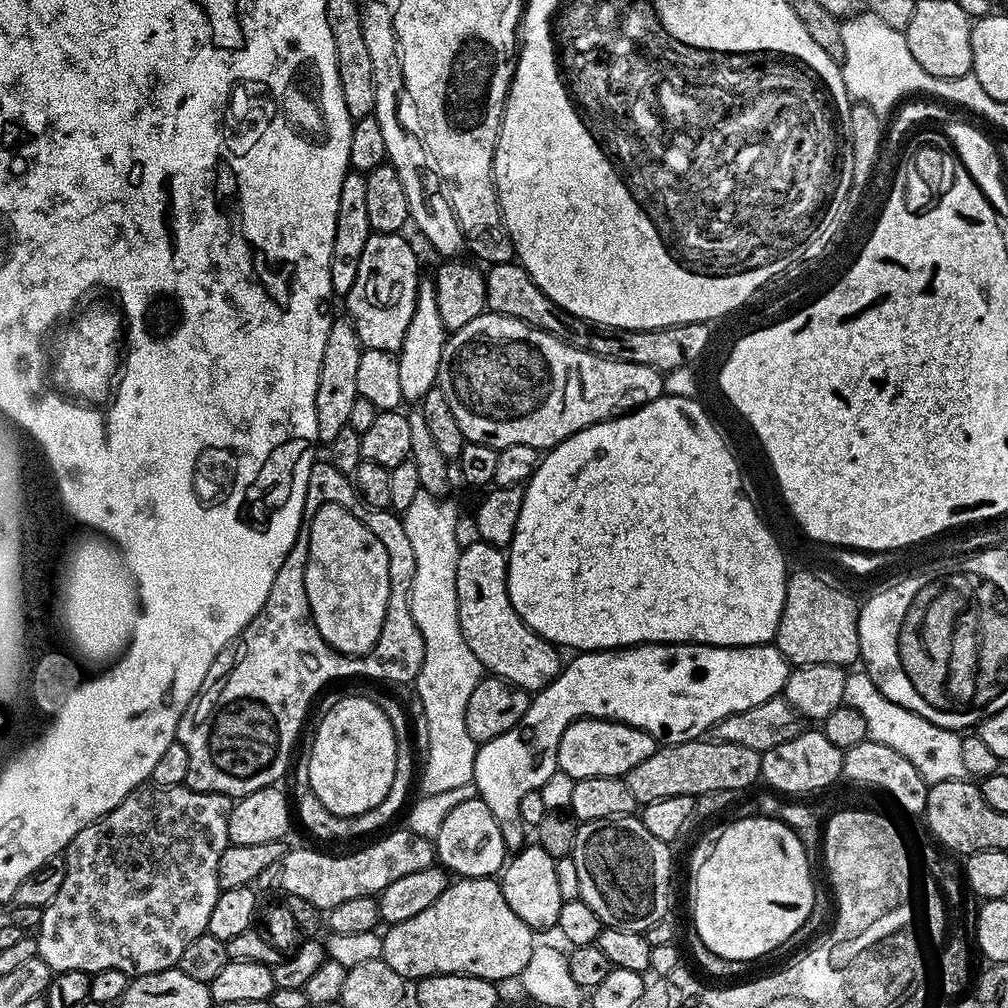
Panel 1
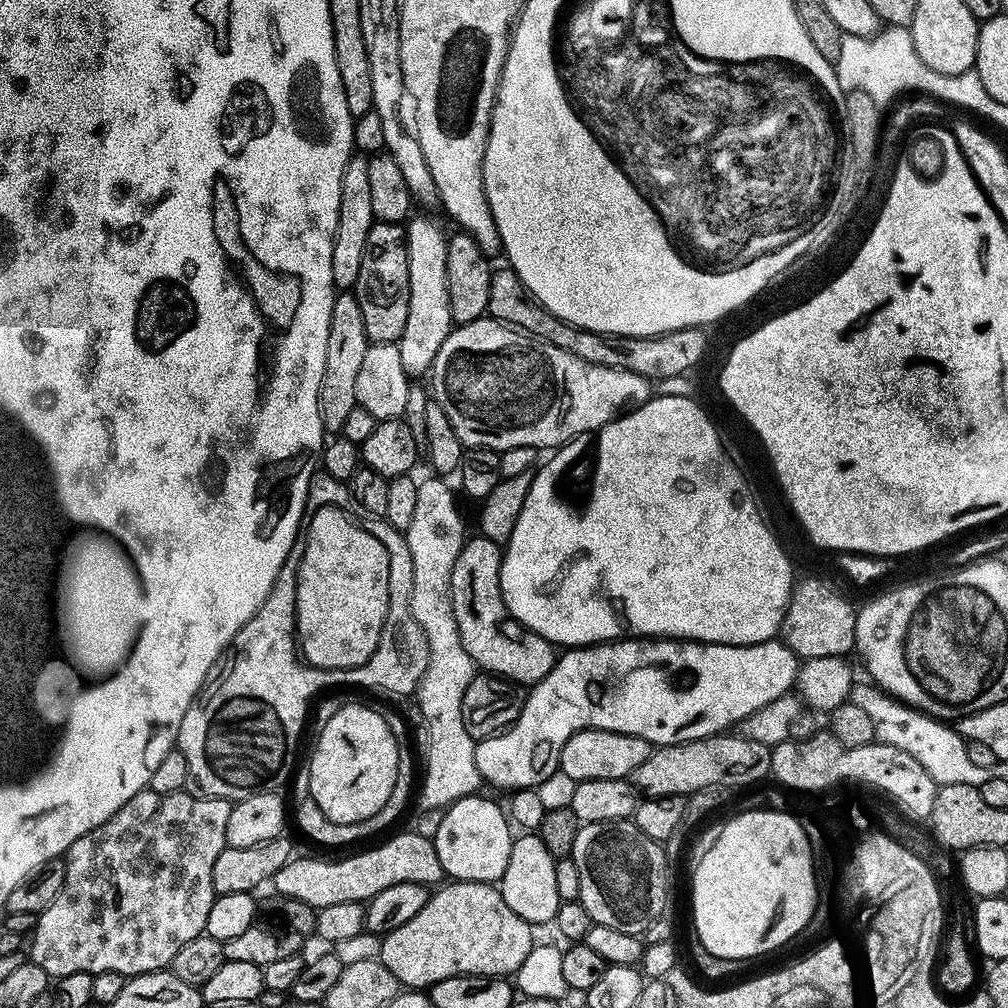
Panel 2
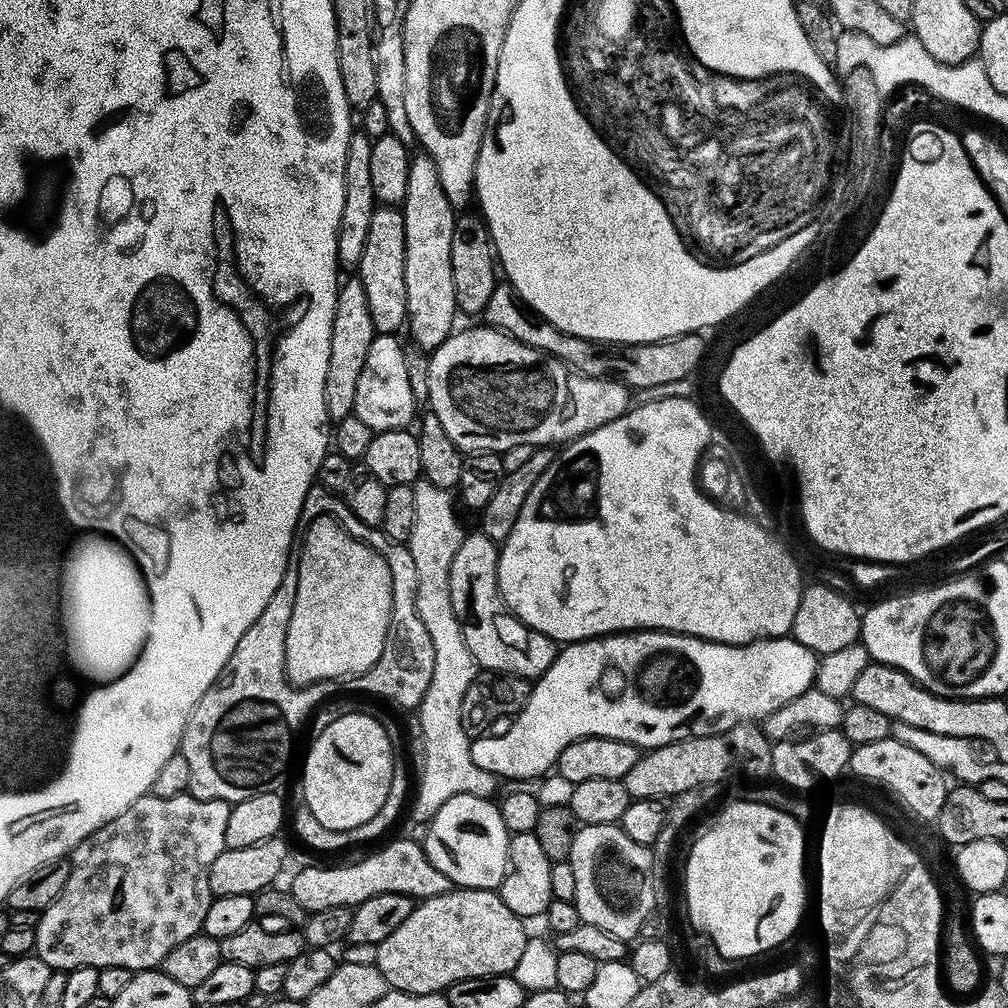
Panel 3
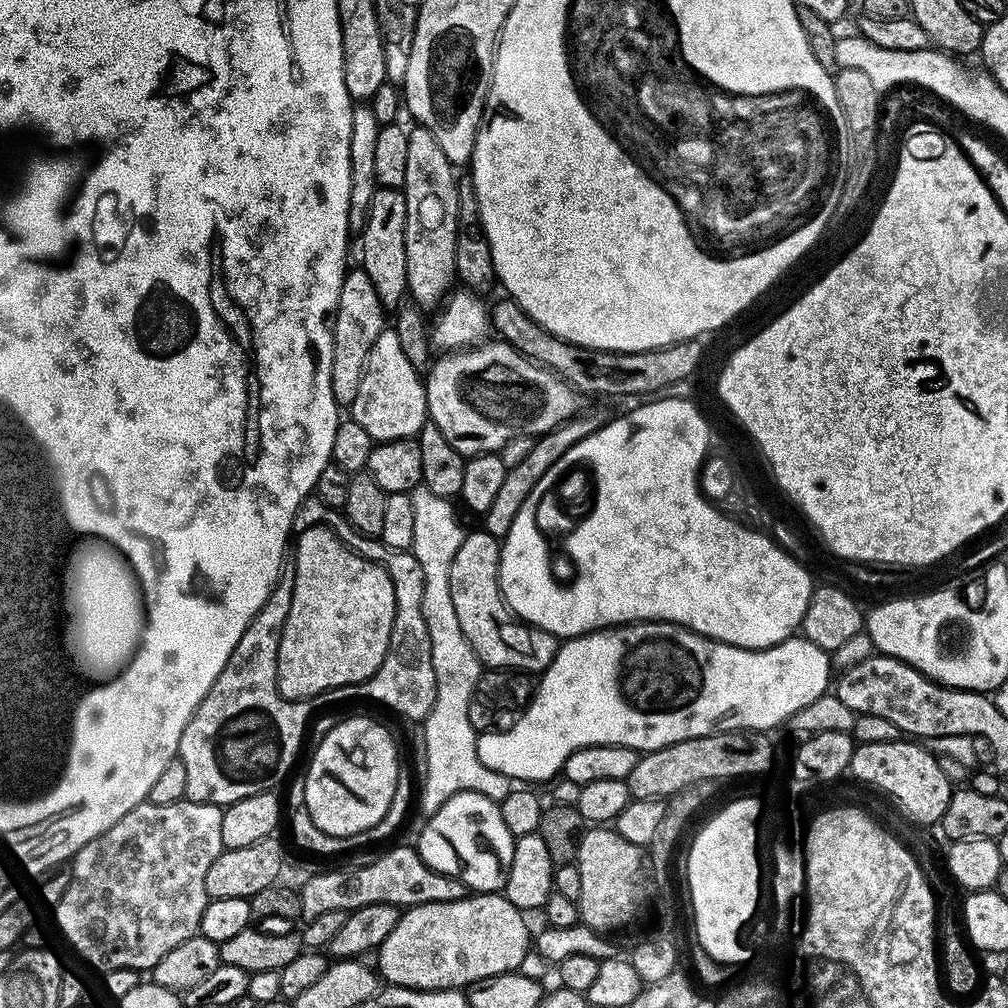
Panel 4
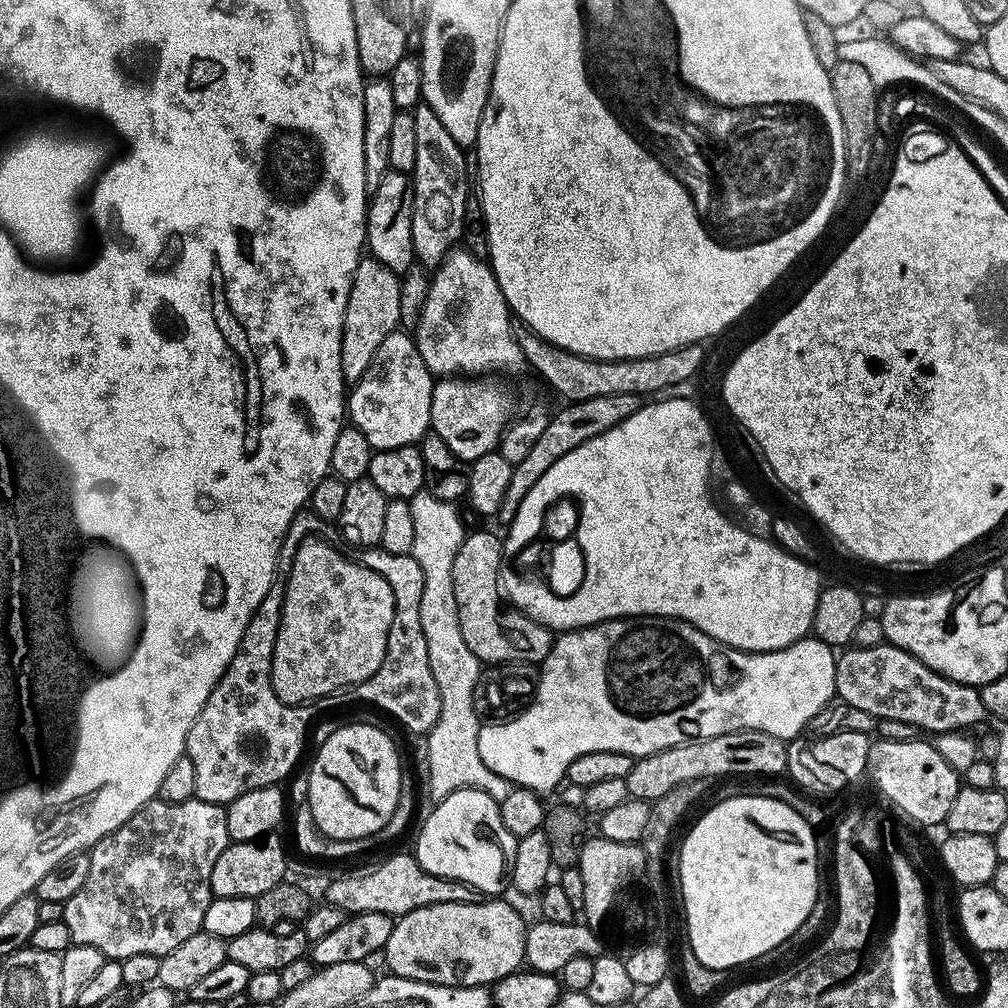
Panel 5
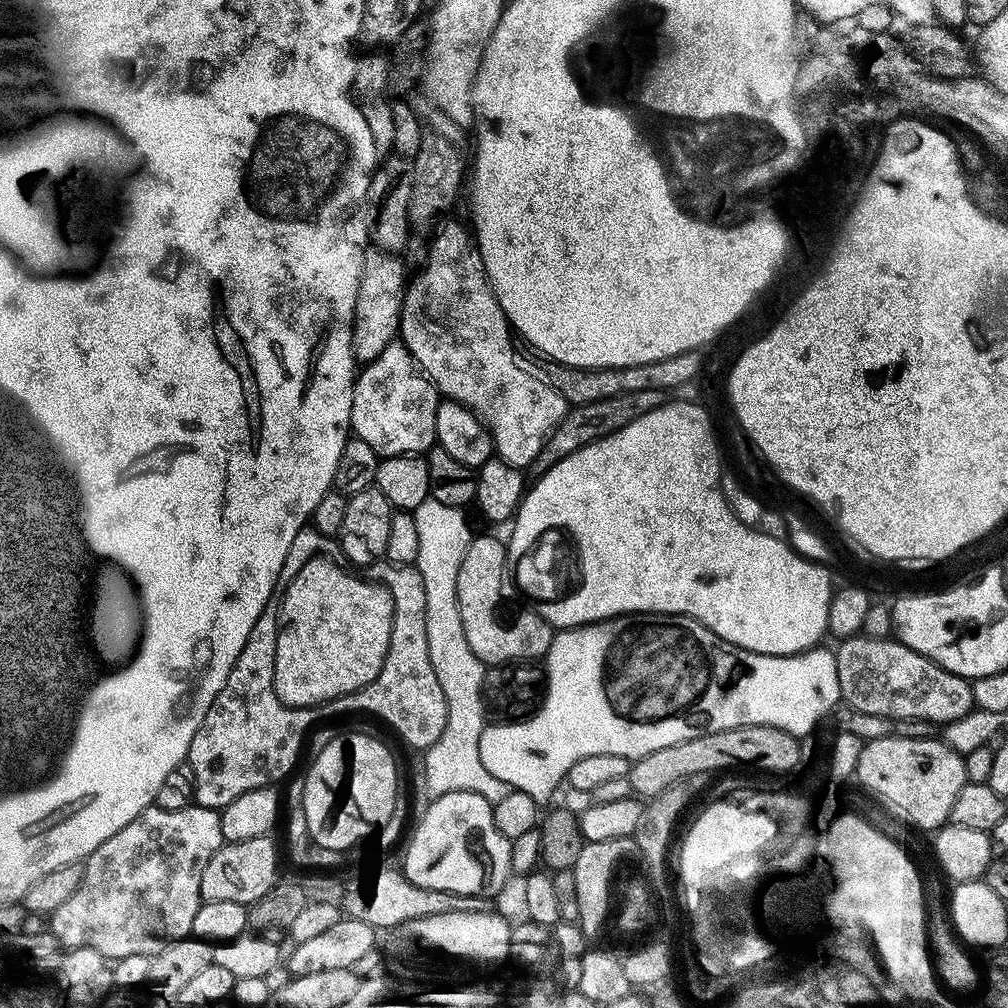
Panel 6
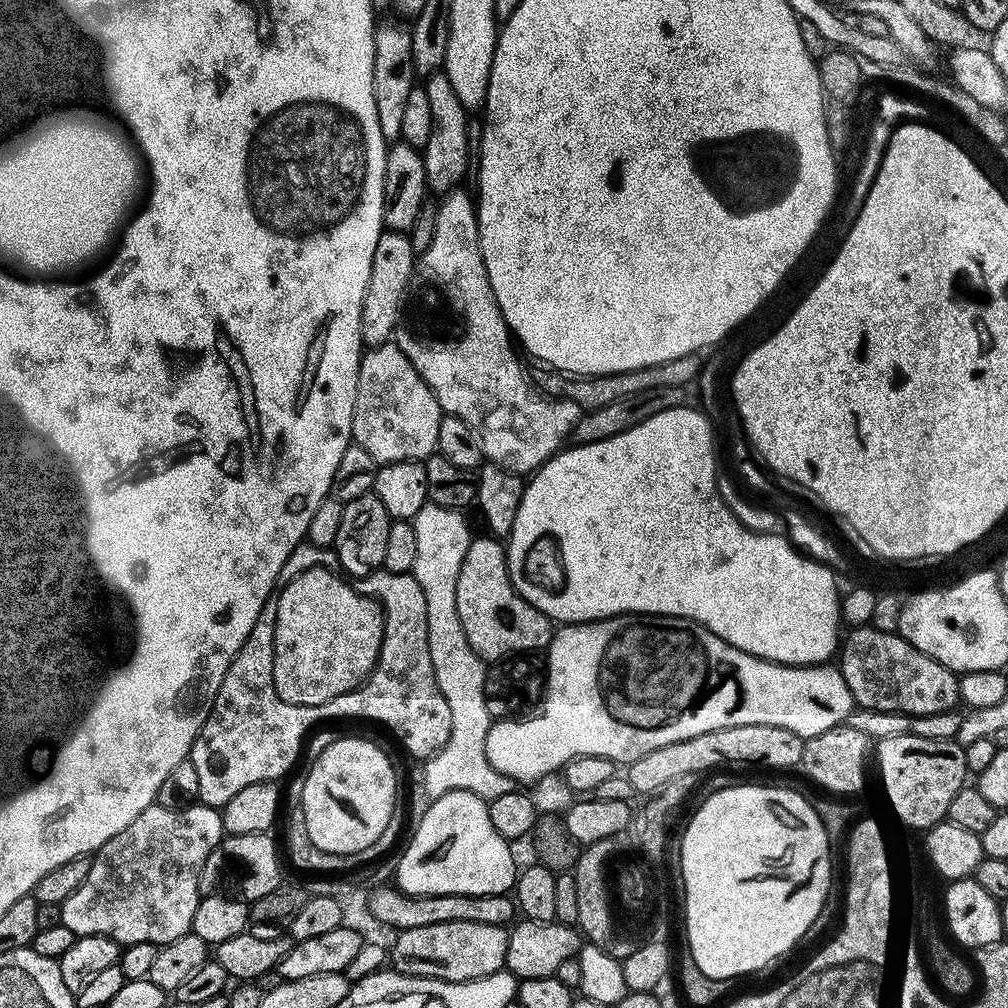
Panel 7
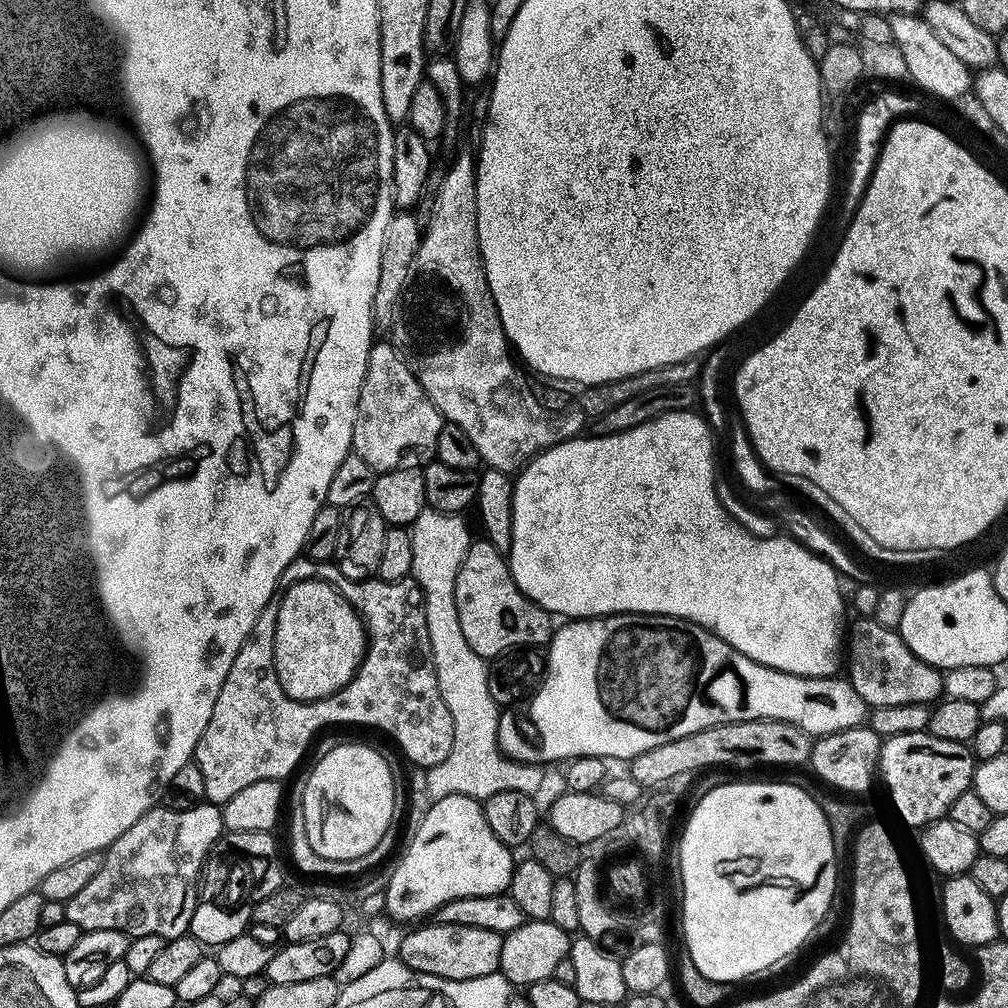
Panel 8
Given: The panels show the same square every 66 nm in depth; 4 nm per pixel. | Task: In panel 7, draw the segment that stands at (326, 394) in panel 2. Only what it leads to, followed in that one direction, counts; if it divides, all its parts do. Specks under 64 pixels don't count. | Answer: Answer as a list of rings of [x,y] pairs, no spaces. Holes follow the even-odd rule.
[[[391,230],[380,233],[378,246],[374,246],[374,262],[370,262],[370,282],[362,302],[362,338],[368,348],[389,343],[395,337],[396,323],[400,321],[400,310],[408,295],[408,283],[416,258],[411,235]]]

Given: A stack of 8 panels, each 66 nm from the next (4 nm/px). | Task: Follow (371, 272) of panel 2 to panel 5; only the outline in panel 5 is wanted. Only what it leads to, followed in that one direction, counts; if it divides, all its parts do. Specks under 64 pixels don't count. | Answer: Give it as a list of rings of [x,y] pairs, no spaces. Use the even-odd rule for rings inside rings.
[[[385,172],[377,188],[371,189],[366,225],[366,248],[371,259],[382,262],[391,272],[403,274],[413,267],[416,255],[412,241],[412,181],[407,172]]]

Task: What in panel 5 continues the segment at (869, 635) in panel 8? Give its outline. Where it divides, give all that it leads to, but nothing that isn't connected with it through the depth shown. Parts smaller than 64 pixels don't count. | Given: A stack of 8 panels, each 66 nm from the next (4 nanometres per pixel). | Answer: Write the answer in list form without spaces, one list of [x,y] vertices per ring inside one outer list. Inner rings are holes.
[[[887,642],[869,648],[845,647],[836,658],[834,682],[836,696],[850,706],[866,710],[866,714],[876,717],[877,720],[910,722],[910,726],[914,726],[921,733],[928,732],[924,734],[972,730],[972,727],[986,716],[979,687],[948,680],[939,672],[930,670],[930,666],[926,666],[918,658],[914,658],[914,654]]]

